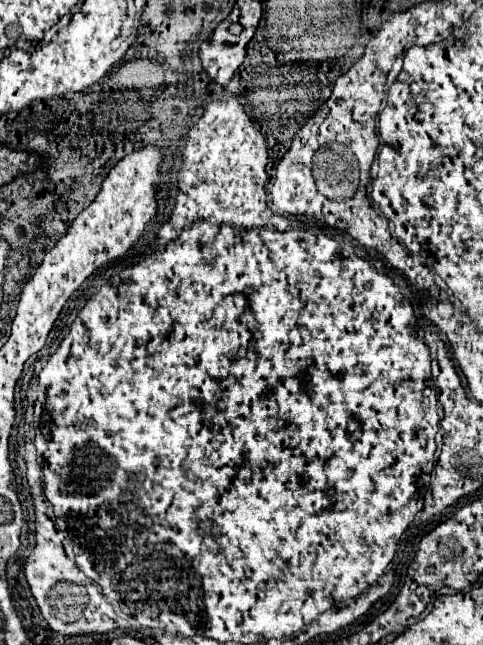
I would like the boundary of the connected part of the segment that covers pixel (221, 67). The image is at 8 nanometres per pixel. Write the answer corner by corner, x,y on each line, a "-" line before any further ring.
202,42
200,44
200,58
204,70
210,74
212,80
226,86
232,74
244,62
246,48
240,44
226,44
226,42

